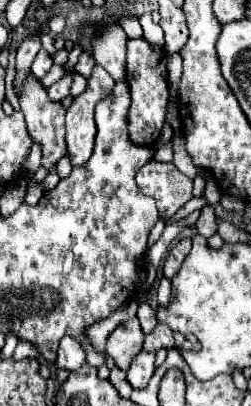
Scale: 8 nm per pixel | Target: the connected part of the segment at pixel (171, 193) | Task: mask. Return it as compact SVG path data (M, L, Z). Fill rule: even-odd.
M146 162L138 174L136 184L142 194L156 200L160 218L172 218L192 196L192 180L176 170L174 162Z

